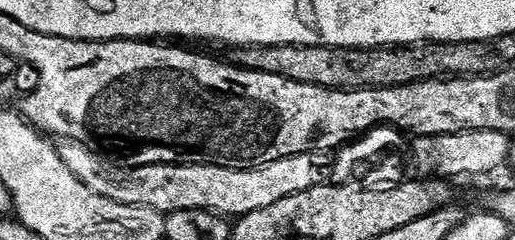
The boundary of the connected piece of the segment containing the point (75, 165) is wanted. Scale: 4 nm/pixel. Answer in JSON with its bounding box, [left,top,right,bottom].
[56,139,335,218]

